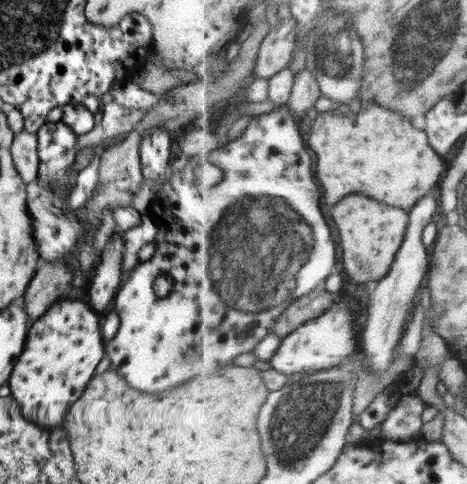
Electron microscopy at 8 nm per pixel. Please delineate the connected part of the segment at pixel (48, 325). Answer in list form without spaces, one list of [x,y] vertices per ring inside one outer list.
[[[53,302],[45,312],[28,324],[27,336],[21,354],[11,369],[7,380],[11,398],[18,404],[19,412],[27,422],[40,428],[60,428],[69,402],[83,392],[93,368],[103,358],[104,343],[97,316],[83,302]]]

